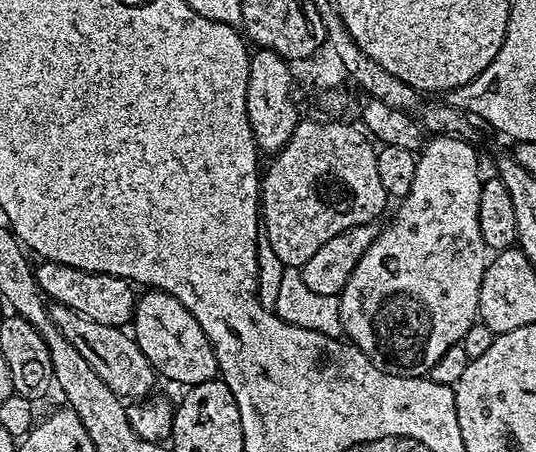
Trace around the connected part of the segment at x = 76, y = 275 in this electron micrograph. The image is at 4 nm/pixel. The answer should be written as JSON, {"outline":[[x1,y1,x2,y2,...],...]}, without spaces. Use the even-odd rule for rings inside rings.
{"outline":[[41,261,36,266,35,272,39,287,50,302,71,307,79,311,79,315,87,315,87,319,95,319,95,323,125,327,132,322,133,310,137,308,138,294,134,286,121,277,79,271,75,267,67,267,63,263,54,261]]}

